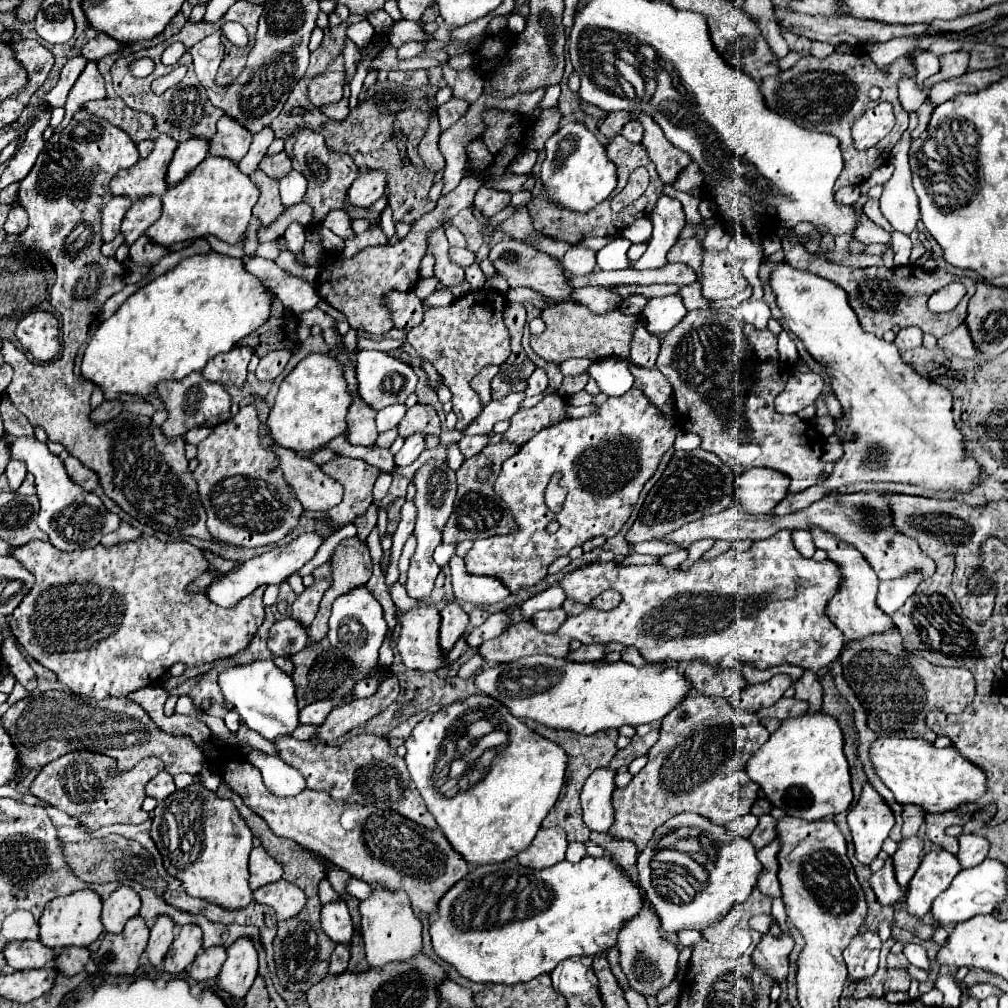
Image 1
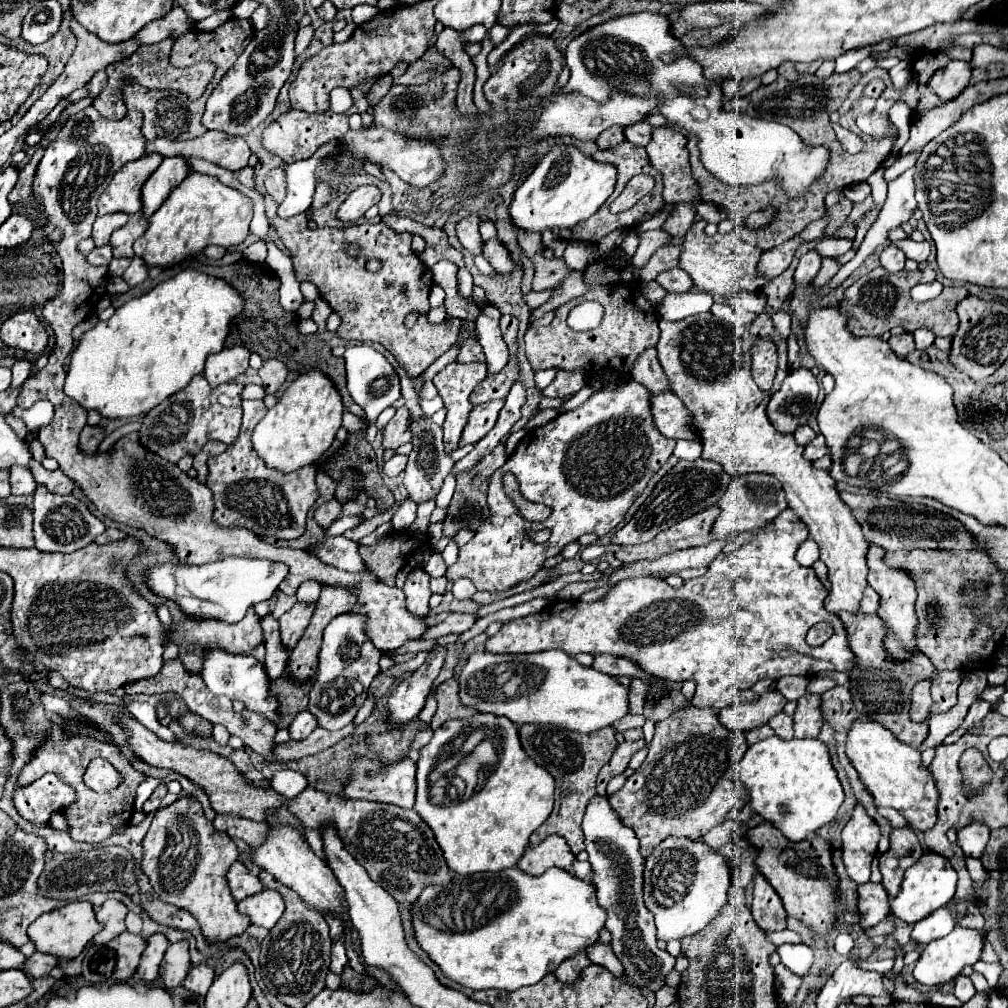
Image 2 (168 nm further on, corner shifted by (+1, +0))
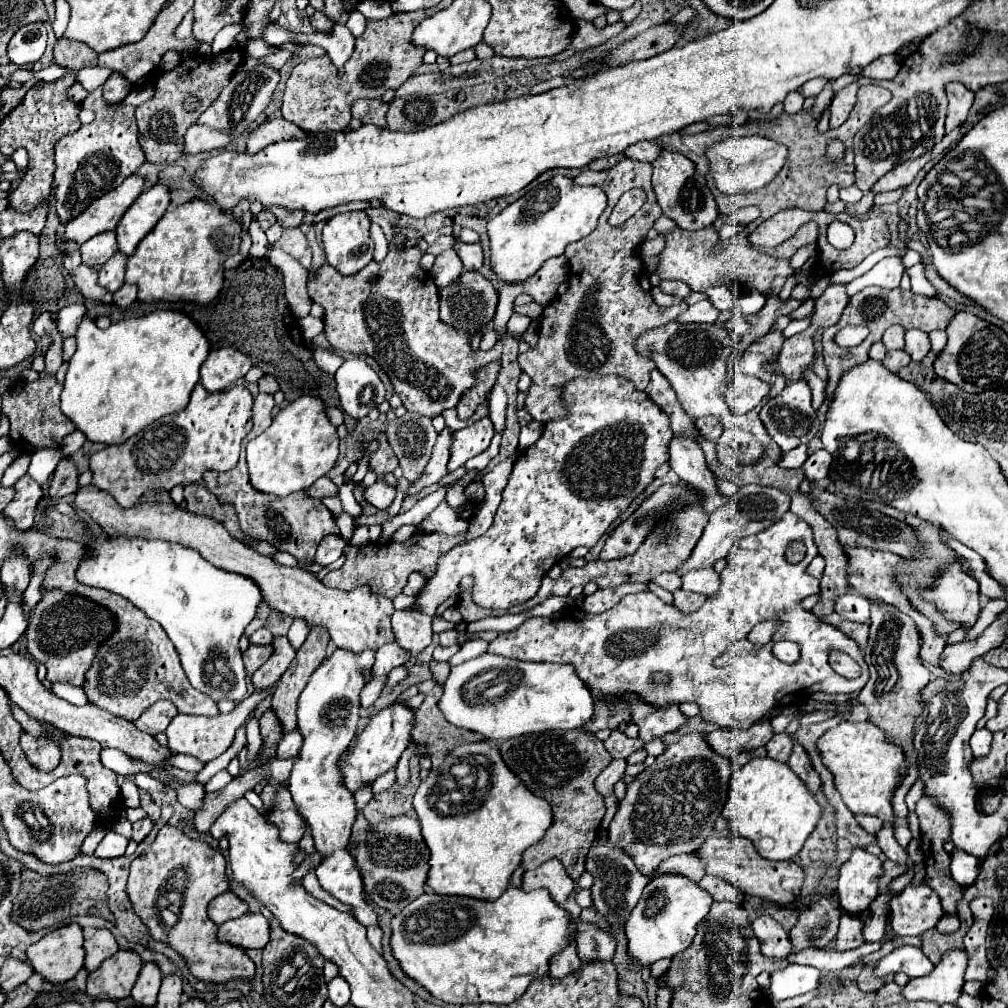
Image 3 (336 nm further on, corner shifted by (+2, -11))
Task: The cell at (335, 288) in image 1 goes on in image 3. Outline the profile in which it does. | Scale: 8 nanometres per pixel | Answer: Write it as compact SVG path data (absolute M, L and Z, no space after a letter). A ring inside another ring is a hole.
M397 237L395 243L389 243L389 255L383 263L371 261L363 271L359 271L353 277L343 277L337 273L331 265L323 265L319 273L307 283L309 297L325 307L325 335L327 341L335 351L349 351L357 355L369 355L373 357L379 367L389 375L391 385L395 393L401 397L403 407L411 413L425 415L429 419L437 417L445 409L453 409L461 395L473 387L475 383L475 369L495 361L501 357L503 341L497 341L491 351L471 351L469 337L465 333L455 331L441 323L439 319L439 295L437 285L433 283L431 275L419 267L419 259L423 257L423 251L415 245L405 251L397 251L397 245L403 243L405 237ZM369 279L377 279L369 287ZM383 299L391 303L383 303Z

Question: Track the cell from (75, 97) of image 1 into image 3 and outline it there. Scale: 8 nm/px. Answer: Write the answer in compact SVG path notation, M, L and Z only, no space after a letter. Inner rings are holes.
M113 73L105 85L103 85L103 97L107 103L117 103L117 101L123 101L129 93L131 93L133 85L121 77L121 73Z

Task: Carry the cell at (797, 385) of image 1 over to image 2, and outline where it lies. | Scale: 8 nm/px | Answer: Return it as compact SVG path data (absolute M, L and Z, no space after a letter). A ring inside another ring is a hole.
M790 370L778 392L768 402L768 418L780 432L794 432L794 428L808 422L816 406L818 380L806 370Z

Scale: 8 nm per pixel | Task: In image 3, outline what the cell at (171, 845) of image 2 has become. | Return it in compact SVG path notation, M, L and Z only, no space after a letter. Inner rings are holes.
M163 825L155 837L155 841L131 863L131 873L127 881L127 895L133 905L133 911L137 917L141 917L143 925L149 929L149 937L153 941L167 943L171 949L175 949L179 955L183 955L189 973L195 979L201 979L205 983L227 983L233 979L253 981L255 979L255 963L245 955L243 949L219 943L215 939L217 925L207 917L207 905L211 899L215 899L221 893L229 891L229 879L225 873L225 857L221 851L211 849L207 843L189 839L181 827Z

